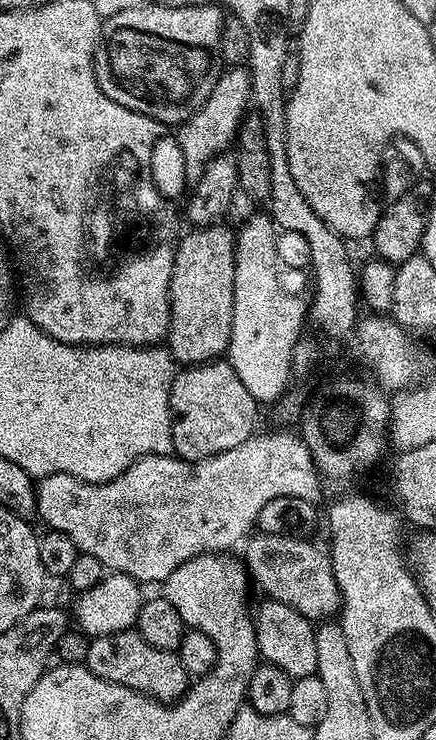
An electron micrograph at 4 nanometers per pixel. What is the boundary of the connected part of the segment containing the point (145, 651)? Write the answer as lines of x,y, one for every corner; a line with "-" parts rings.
135,630
95,637
89,646
86,667
98,678
109,680
115,684
121,684
130,690
141,692
143,696
151,696
153,700
161,702
169,702
168,700
179,701
190,687
190,675
183,668
179,655
176,652
158,650
154,646
150,646
150,642
146,642
140,637
140,633

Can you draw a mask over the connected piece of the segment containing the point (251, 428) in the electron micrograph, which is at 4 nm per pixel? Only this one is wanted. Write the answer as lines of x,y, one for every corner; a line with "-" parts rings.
227,359
181,367
172,380
168,401
172,411
172,451
181,460
208,460
257,435
261,405
246,390
242,378
234,374
234,366

